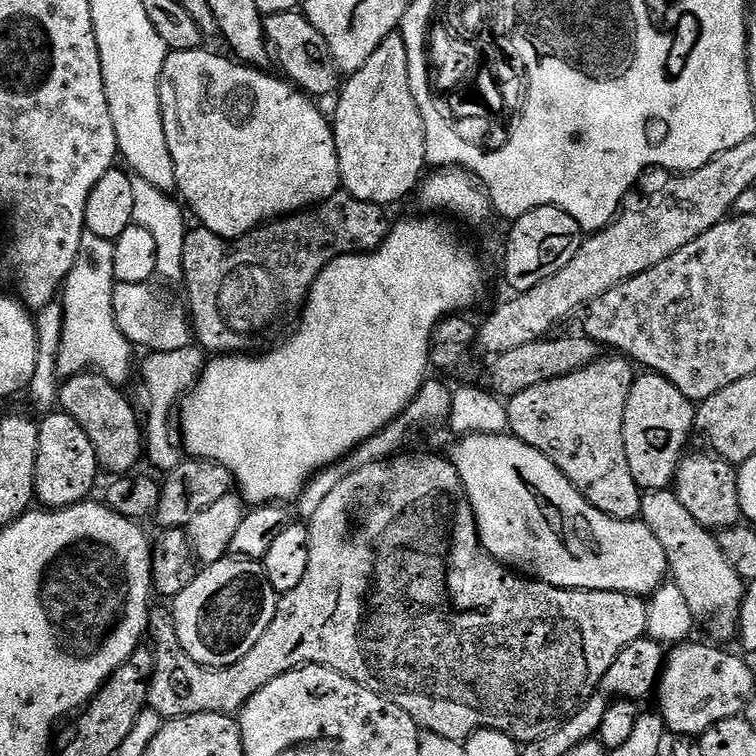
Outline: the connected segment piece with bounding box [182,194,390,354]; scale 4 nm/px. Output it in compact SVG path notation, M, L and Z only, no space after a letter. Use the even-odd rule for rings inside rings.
M337 194L307 210L262 224L236 240L223 240L218 234L199 226L193 227L193 232L192 229L185 231L182 287L188 291L186 308L190 313L190 327L195 343L208 354L248 354L259 349L264 335L271 328L278 327L288 315L299 317L312 283L330 261L355 252L374 252L379 248L390 231L390 219L384 212L387 211L379 204L362 202L347 194Z

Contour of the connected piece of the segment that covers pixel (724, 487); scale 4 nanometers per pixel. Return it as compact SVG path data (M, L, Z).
M715 454L708 456L685 455L676 470L674 491L678 502L690 510L694 522L709 530L735 528L741 523L740 495L738 494L738 472L726 460Z

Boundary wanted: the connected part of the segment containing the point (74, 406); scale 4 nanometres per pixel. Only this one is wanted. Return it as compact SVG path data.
M96 370L80 372L76 376L65 379L59 385L59 407L70 418L74 418L74 422L78 422L78 426L82 426L82 430L86 430L86 438L90 438L90 443L94 446L94 454L96 461L100 463L101 469L106 473L112 472L113 477L127 476L137 471L136 463L142 460L145 455L145 439L142 433L142 422L136 412L132 409L132 404L123 396L121 389L110 383L104 376L101 376Z

